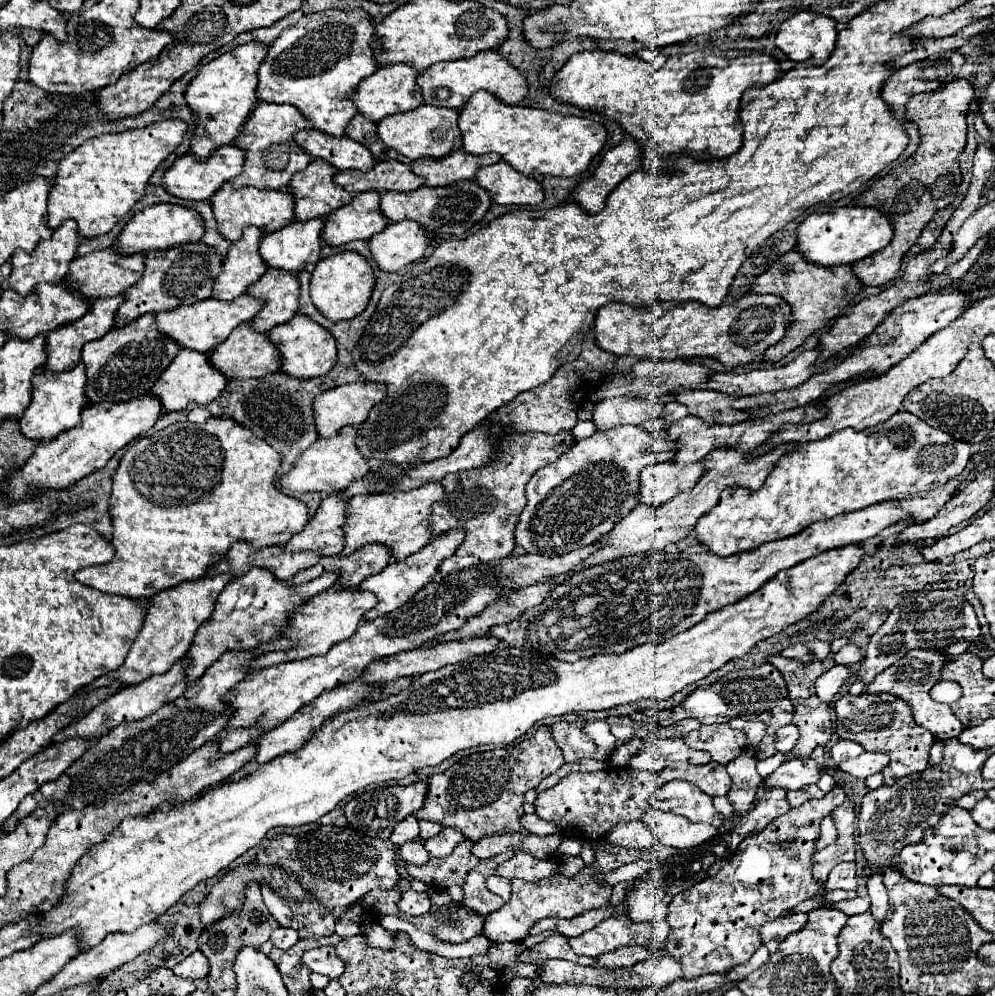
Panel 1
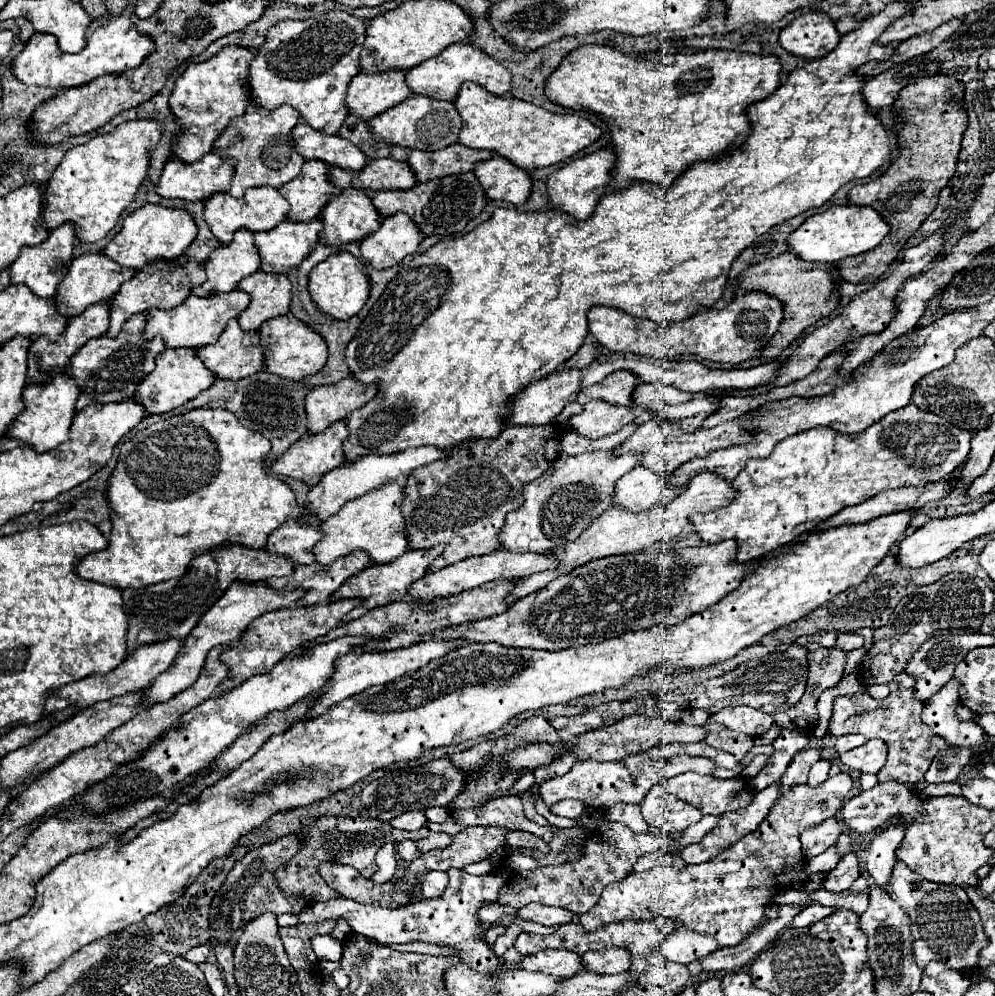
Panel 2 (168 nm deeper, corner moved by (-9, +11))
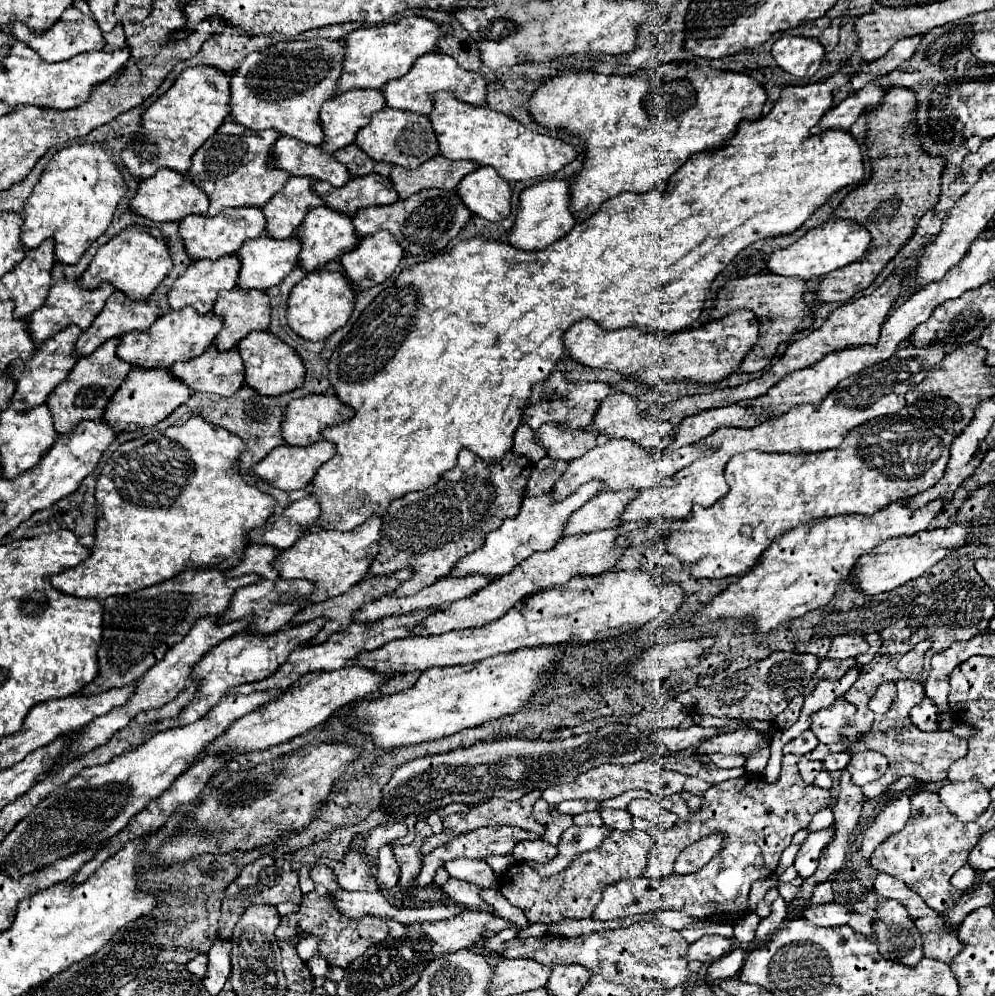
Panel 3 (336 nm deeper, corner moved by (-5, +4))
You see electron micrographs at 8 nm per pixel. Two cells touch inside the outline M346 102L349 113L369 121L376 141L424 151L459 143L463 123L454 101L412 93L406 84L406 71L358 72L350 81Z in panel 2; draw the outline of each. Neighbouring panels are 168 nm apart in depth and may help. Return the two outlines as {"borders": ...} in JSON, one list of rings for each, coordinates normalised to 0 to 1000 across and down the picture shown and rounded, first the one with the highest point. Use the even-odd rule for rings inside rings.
{"borders":[[[[362,71],[352,81],[348,102],[351,113],[371,121],[411,96],[414,96],[414,90],[408,84],[408,71]]],[[[414,93],[414,96],[390,108],[371,120],[378,142],[413,150],[438,152],[461,144],[464,119],[456,101],[438,100],[432,96]]]]}

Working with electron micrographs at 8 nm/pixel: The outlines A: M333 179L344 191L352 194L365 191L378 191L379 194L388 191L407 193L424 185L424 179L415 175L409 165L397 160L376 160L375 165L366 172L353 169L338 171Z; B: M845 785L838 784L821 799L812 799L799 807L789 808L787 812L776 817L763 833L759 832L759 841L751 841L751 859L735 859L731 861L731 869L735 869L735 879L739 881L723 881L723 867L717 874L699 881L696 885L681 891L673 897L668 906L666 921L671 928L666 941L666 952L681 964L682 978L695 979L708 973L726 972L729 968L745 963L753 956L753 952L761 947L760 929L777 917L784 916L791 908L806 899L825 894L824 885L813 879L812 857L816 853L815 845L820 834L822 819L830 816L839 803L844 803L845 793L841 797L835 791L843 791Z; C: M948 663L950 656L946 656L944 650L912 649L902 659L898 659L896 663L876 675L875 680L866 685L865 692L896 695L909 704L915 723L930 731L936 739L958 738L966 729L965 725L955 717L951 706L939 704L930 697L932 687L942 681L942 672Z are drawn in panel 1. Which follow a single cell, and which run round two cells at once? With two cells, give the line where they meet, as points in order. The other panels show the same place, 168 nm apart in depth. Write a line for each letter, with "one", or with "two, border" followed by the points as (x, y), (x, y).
A: one
B: one
C: one

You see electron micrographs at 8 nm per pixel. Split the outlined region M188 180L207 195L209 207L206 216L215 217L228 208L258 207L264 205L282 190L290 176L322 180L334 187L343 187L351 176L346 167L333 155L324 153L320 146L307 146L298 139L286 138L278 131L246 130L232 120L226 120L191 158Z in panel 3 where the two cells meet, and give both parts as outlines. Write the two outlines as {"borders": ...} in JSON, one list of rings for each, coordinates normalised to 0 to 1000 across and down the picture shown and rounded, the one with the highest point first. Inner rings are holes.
{"borders":[[[[230,119],[195,153],[188,177],[210,200],[207,217],[216,218],[229,209],[263,209],[275,195],[283,191],[291,175],[270,167],[274,144],[279,138],[282,138],[279,132],[247,131]]],[[[284,137],[274,144],[270,167],[291,177],[328,182],[336,188],[345,188],[353,180],[348,168],[335,156],[326,154],[322,147],[309,147],[299,140]]]]}

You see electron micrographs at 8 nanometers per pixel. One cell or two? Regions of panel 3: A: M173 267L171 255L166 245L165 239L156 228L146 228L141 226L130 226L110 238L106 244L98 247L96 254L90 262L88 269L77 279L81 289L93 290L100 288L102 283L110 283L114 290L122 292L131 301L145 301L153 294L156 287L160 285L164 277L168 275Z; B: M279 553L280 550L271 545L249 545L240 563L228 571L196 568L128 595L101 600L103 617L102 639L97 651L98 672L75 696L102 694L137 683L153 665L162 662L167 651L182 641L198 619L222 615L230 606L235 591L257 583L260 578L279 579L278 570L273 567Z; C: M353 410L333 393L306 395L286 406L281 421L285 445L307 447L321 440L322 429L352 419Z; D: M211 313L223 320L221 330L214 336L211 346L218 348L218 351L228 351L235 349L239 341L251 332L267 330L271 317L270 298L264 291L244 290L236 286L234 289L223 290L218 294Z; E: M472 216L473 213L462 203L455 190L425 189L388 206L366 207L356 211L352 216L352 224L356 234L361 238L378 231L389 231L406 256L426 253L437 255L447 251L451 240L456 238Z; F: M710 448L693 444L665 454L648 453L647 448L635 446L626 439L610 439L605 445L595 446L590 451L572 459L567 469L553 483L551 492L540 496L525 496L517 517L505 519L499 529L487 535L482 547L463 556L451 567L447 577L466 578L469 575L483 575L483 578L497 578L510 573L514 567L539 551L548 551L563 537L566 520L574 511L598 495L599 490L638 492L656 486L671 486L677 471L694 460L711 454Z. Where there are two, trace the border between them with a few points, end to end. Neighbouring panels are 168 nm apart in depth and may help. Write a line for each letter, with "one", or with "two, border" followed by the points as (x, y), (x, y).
A: one
B: two, border (224, 572), (223, 574), (226, 577), (246, 573), (255, 573), (261, 577)
C: one
D: one
E: one
F: two, border (600, 488), (595, 480), (589, 481), (557, 501), (550, 495), (551, 492)

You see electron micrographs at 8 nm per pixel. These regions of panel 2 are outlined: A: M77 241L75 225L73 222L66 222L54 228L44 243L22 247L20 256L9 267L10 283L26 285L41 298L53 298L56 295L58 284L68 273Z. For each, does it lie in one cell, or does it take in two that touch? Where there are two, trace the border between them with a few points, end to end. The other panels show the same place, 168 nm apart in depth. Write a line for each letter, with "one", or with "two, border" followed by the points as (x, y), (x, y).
A: one

